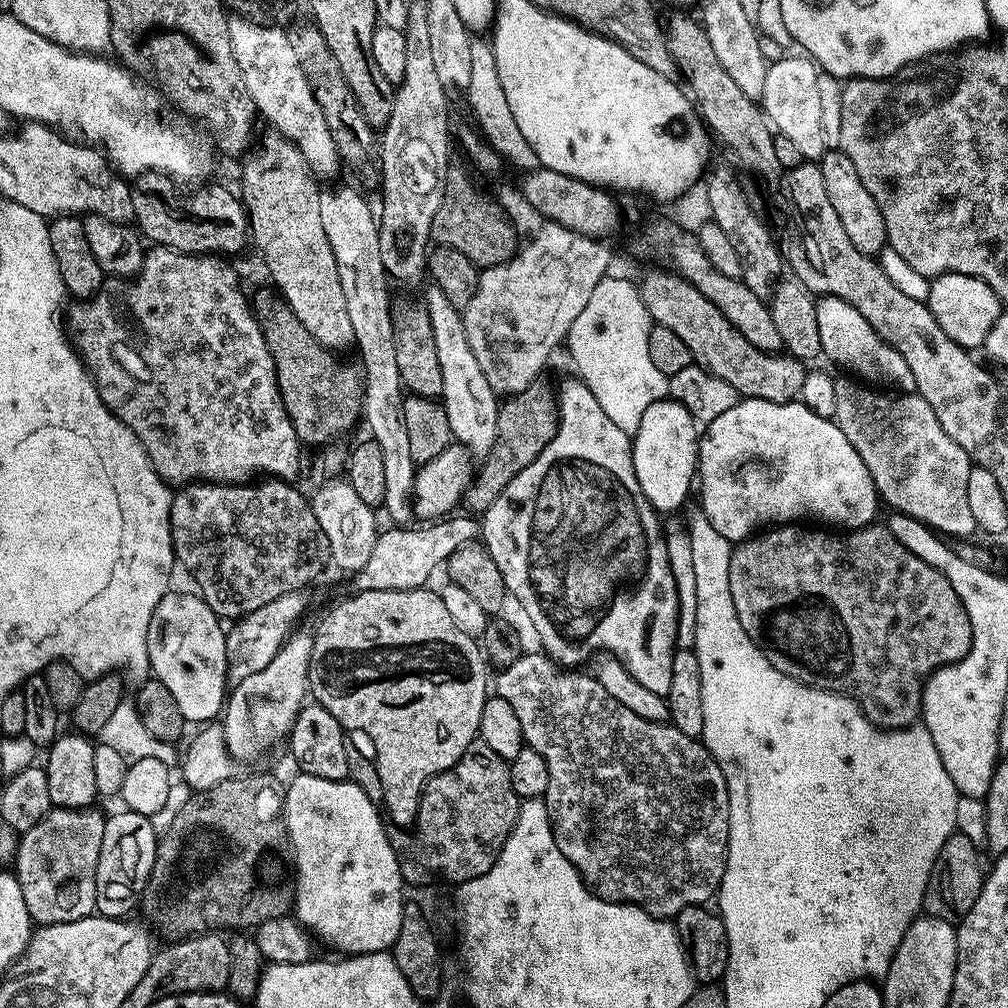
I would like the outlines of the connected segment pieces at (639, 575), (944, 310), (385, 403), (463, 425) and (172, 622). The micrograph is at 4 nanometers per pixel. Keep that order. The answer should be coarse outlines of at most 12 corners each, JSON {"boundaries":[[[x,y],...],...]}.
{"boundaries":[[[579,378],[482,514],[511,599],[667,697],[679,596]],[[947,272],[929,283],[938,326],[983,349],[1002,307],[986,282]],[[320,193],[322,227],[364,373],[362,424],[382,450],[391,523],[413,519],[394,305],[377,213]],[[428,286],[442,403],[453,441],[487,457],[500,404],[461,309]],[[203,596],[154,606],[148,663],[185,721],[230,691],[228,637]]]}

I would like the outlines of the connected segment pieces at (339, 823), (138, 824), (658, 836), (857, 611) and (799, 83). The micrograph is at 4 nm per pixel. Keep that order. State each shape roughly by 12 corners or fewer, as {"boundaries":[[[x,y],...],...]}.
{"boundaries":[[[296,774],[282,823],[296,919],[391,949],[406,885],[377,801]],[[151,819],[104,821],[96,912],[127,917],[153,879]],[[525,654],[495,695],[550,766],[554,842],[603,900],[720,891],[699,739]],[[883,523],[730,554],[742,630],[873,724],[972,648],[954,586]],[[799,55],[769,63],[759,103],[805,161],[822,141],[820,72]]]}

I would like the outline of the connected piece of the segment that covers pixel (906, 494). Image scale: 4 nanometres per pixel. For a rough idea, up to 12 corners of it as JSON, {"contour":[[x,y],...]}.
{"contour":[[837,379],[834,419],[881,501],[975,533],[972,459],[919,394]]}

